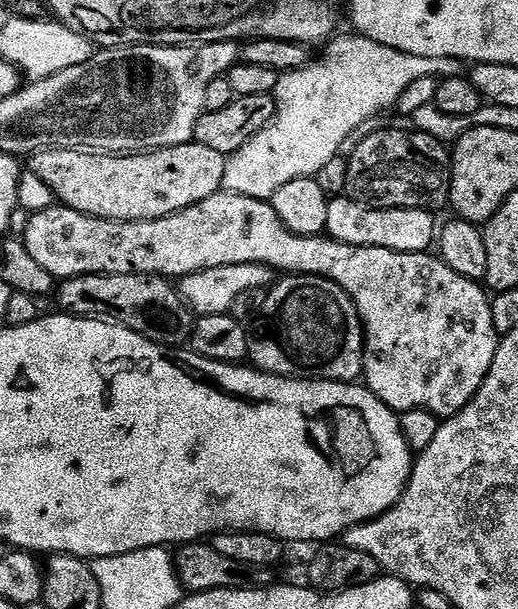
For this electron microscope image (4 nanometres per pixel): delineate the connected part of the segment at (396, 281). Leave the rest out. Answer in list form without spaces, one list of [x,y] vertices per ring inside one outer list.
[[[222,189],[217,194],[199,201],[187,209],[177,211],[173,215],[168,215],[162,219],[139,221],[138,223],[118,223],[111,219],[96,219],[64,205],[54,205],[42,211],[32,212],[26,219],[29,220],[25,223],[23,242],[27,253],[31,253],[31,257],[35,257],[35,261],[39,265],[43,265],[43,269],[47,269],[47,273],[51,273],[54,280],[57,281],[74,279],[80,275],[164,275],[166,277],[177,275],[176,277],[184,277],[203,269],[215,269],[219,265],[251,265],[252,263],[271,267],[277,273],[318,275],[324,279],[335,281],[335,285],[342,287],[353,298],[353,303],[357,307],[357,312],[361,318],[361,325],[365,328],[364,386],[368,387],[371,393],[375,393],[375,397],[379,397],[379,401],[383,401],[383,405],[387,405],[391,410],[398,413],[410,411],[411,409],[425,409],[442,421],[448,419],[450,415],[457,415],[473,400],[475,393],[479,393],[483,381],[489,375],[491,361],[495,361],[499,334],[496,331],[494,321],[492,321],[490,296],[487,294],[486,288],[478,280],[459,277],[459,273],[455,273],[455,269],[451,269],[433,253],[392,251],[391,249],[379,249],[378,247],[356,247],[355,245],[340,243],[325,235],[296,235],[291,233],[291,229],[287,229],[287,225],[283,225],[283,221],[279,221],[279,213],[275,213],[272,202],[263,199],[243,197],[239,193],[231,193]]]

